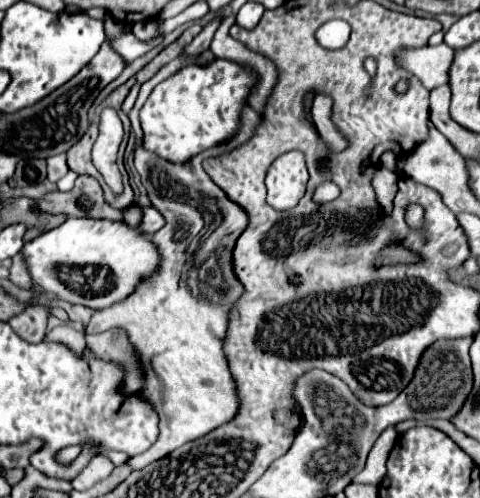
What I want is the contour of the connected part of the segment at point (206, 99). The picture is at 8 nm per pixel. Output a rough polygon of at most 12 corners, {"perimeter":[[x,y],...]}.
{"perimeter":[[213,59],[143,105],[147,151],[171,163],[229,141],[259,75]]}

